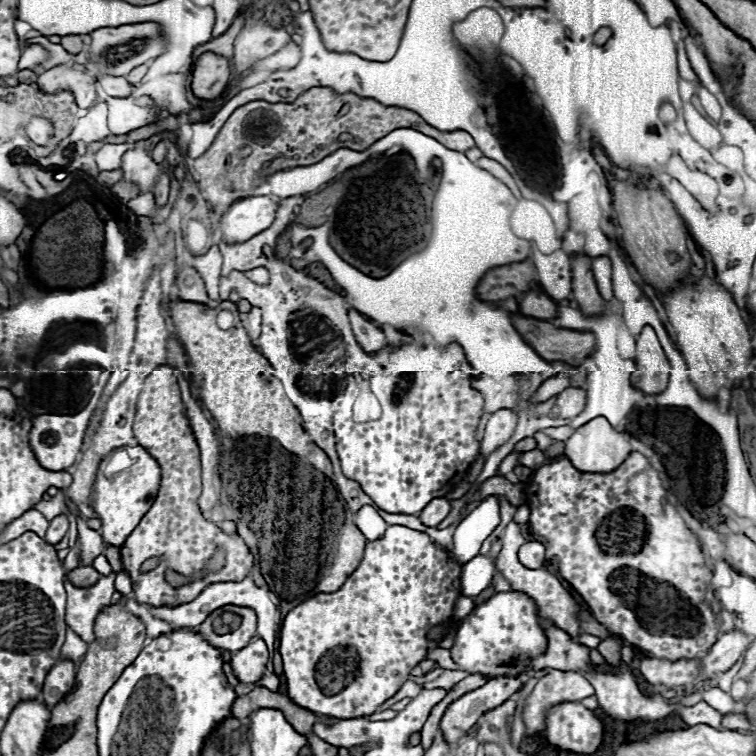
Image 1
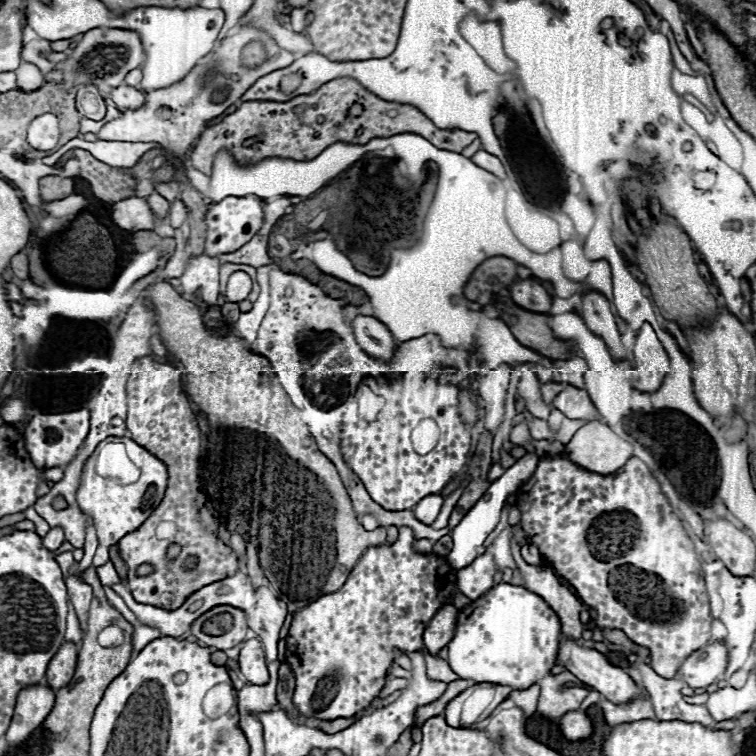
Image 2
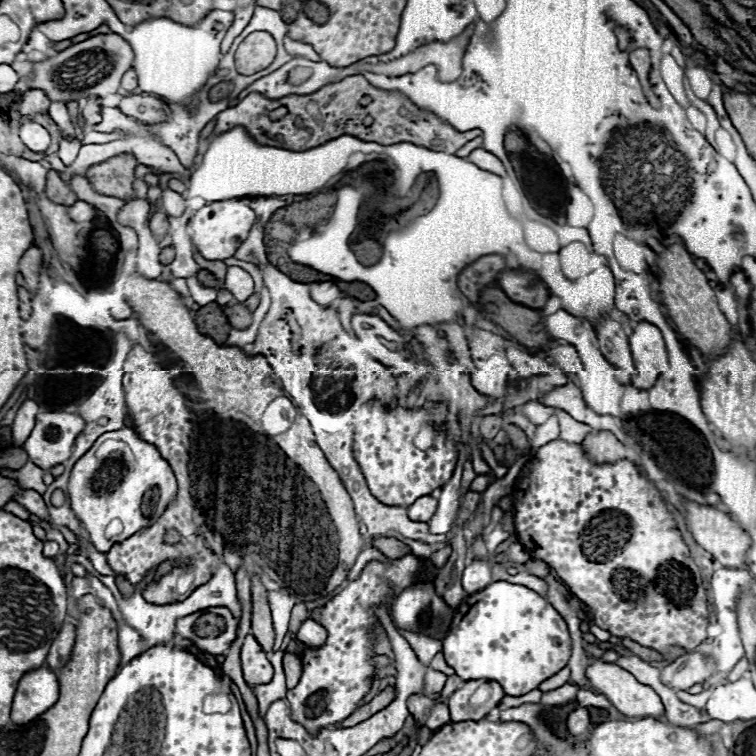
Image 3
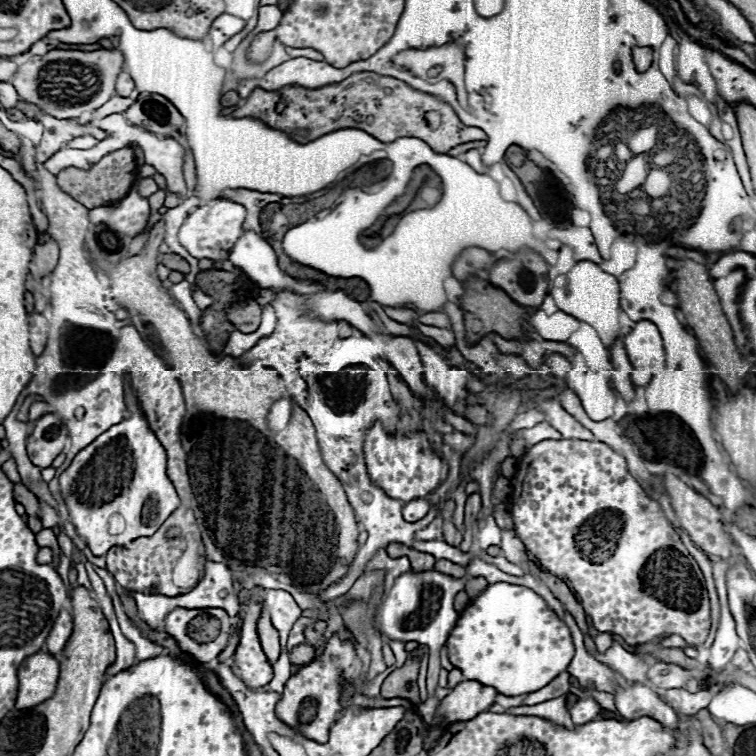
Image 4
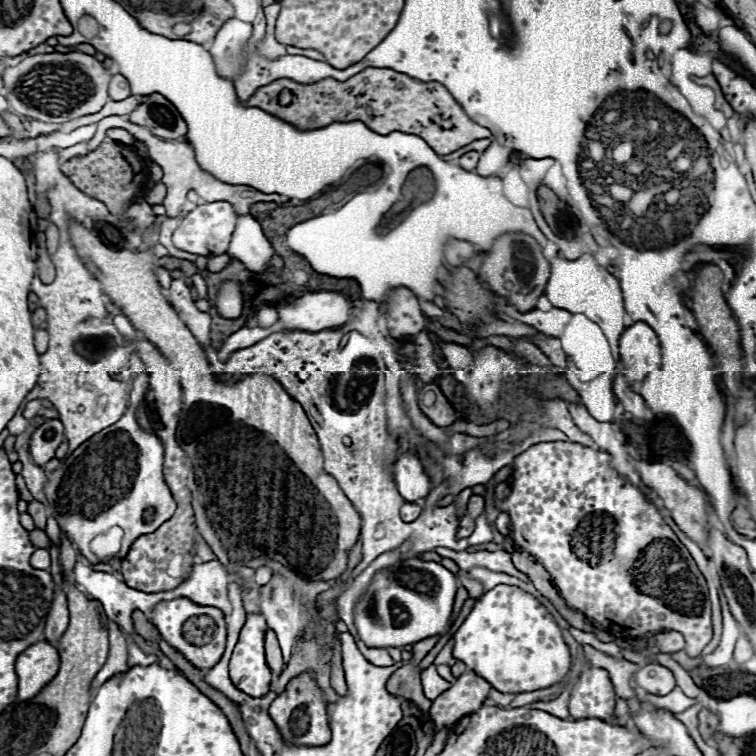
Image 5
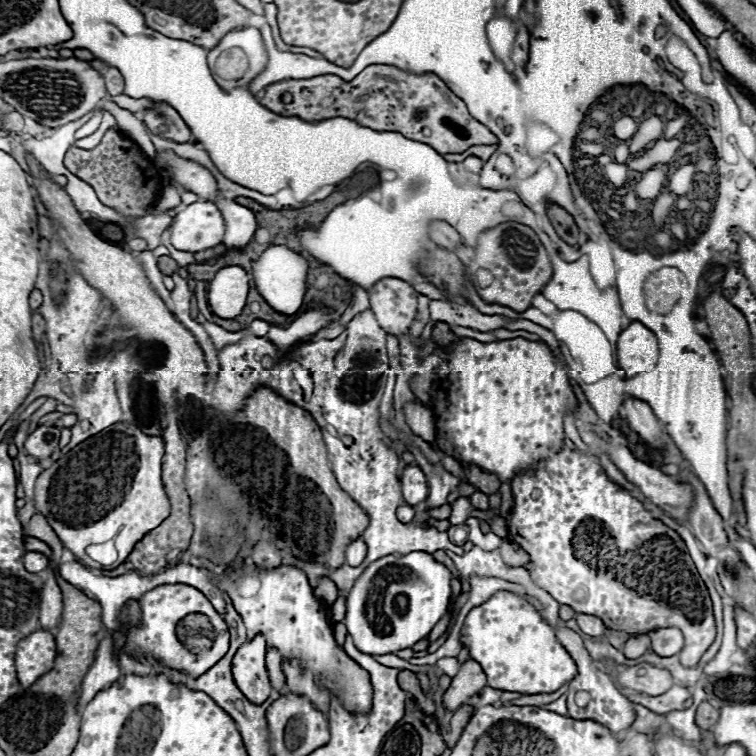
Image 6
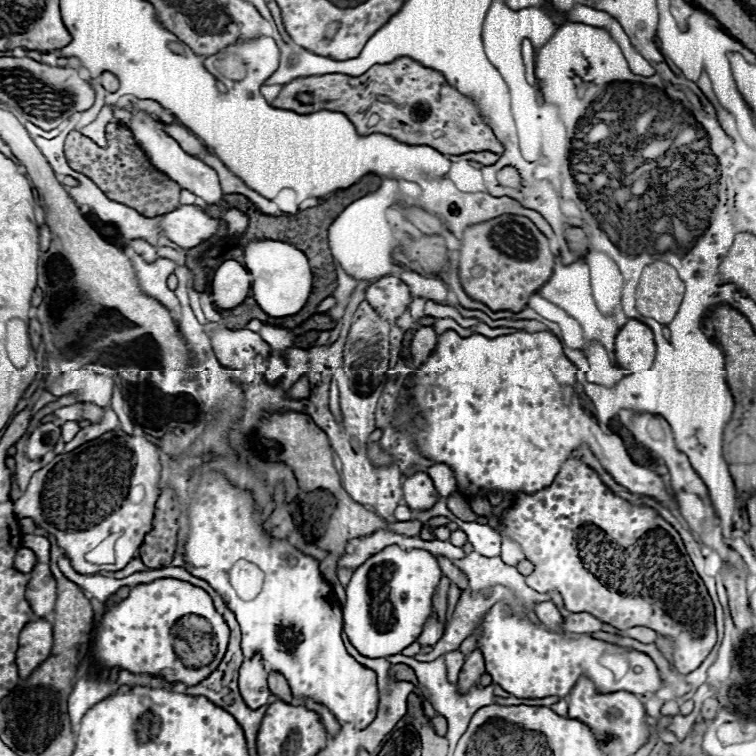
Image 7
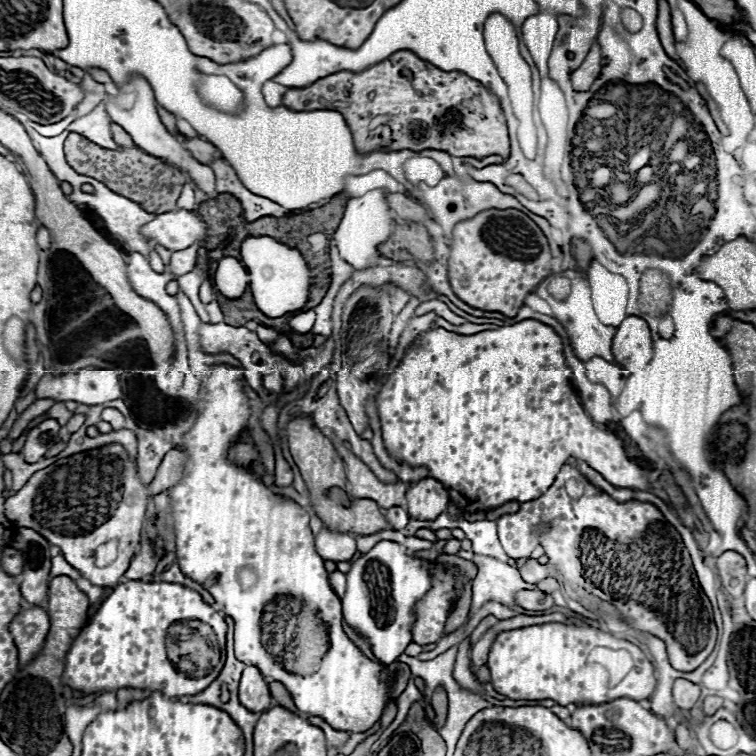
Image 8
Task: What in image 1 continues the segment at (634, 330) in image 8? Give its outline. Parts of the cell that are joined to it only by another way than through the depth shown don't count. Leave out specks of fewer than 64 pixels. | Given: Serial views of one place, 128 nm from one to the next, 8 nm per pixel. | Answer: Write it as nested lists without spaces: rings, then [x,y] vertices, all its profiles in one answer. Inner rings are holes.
[[[646,326],[636,338],[636,368],[632,374],[632,386],[646,394],[660,394],[670,380],[670,362],[650,326]]]

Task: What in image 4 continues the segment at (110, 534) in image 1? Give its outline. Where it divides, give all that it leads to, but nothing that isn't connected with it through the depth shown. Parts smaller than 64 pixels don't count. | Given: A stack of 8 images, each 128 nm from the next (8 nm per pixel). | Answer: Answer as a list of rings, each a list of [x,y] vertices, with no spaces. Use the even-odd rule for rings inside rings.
[[[136,412],[100,434],[90,446],[80,450],[60,476],[70,522],[96,556],[104,556],[112,546],[124,546],[140,536],[154,534],[160,524],[178,508],[180,500],[166,476],[166,452],[148,428],[142,412]],[[122,514],[126,530],[118,536],[108,534],[108,518]]]

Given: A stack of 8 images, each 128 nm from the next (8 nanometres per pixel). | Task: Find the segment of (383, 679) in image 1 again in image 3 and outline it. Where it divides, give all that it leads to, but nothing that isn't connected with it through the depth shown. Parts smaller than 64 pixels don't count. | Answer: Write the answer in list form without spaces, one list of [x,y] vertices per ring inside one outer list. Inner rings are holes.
[[[404,554],[390,562],[368,562],[362,570],[362,574],[348,582],[346,588],[342,588],[332,600],[328,600],[324,606],[312,610],[312,618],[326,628],[328,638],[326,644],[320,648],[302,648],[300,660],[302,660],[302,678],[296,688],[292,688],[286,698],[290,702],[292,718],[300,724],[304,724],[310,732],[320,730],[322,726],[342,722],[348,718],[356,708],[358,702],[370,692],[372,678],[376,674],[376,666],[372,664],[372,640],[374,640],[374,624],[380,624],[380,620],[374,616],[376,606],[388,608],[388,596],[396,598],[400,592],[416,584],[416,574],[420,572],[422,562],[414,554]],[[318,690],[328,692],[328,706],[326,712],[322,712],[316,718],[306,716],[306,700],[316,694]]]

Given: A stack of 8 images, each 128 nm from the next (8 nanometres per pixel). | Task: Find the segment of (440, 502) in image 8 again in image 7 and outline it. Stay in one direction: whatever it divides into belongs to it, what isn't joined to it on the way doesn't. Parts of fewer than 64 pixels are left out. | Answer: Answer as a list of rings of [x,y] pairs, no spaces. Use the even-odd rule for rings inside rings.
[[[416,472],[406,478],[404,486],[404,500],[412,510],[428,510],[434,506],[436,498],[436,488],[426,472]]]

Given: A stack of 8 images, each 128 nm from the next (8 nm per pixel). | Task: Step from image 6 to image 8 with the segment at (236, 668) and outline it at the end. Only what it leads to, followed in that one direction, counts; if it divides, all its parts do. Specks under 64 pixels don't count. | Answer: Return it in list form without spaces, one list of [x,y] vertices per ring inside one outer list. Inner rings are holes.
[[[246,666],[240,680],[240,702],[250,712],[264,712],[270,708],[270,690],[256,666]]]

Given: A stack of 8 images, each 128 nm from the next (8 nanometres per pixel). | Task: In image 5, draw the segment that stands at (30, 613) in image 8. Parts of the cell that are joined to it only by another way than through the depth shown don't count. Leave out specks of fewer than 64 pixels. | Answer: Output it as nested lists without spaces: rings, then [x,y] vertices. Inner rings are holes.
[[[36,642],[26,648],[16,660],[18,674],[18,700],[34,698],[58,674],[58,650],[48,642]]]

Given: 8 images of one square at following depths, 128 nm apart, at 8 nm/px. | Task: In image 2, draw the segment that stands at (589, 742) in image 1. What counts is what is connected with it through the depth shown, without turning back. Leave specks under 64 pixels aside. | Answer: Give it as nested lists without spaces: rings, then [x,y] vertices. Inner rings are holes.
[[[570,710],[566,712],[560,720],[558,720],[560,732],[564,734],[566,740],[570,742],[578,742],[578,740],[586,740],[592,736],[592,722],[586,716],[586,712],[582,710]]]

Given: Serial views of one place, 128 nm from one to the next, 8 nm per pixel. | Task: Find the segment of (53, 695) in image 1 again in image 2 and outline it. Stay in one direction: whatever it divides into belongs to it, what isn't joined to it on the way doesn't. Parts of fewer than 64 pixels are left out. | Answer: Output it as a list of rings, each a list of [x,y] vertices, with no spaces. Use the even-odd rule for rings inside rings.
[[[64,642],[58,654],[50,660],[46,670],[46,680],[54,692],[64,688],[72,680],[76,670],[76,658],[78,658],[78,646],[74,646],[72,642]]]

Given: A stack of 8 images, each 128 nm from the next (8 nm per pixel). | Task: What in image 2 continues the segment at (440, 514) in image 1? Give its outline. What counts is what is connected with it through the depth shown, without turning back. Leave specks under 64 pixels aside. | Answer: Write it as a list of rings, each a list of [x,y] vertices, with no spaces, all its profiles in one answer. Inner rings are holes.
[[[434,494],[434,496],[424,498],[422,502],[418,502],[418,506],[414,508],[414,514],[416,514],[416,518],[418,518],[420,522],[424,522],[424,524],[430,526],[430,524],[436,520],[442,504],[444,504],[444,498],[438,496],[438,494]]]

